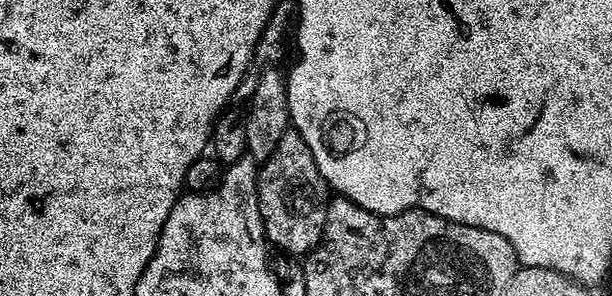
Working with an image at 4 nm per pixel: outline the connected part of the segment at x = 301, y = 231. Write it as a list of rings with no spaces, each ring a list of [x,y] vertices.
[[[293,128],[287,129],[285,136],[277,140],[277,148],[273,148],[269,157],[262,159],[257,180],[257,200],[263,231],[268,243],[276,251],[292,256],[306,256],[318,246],[323,238],[329,187],[325,176],[321,176],[321,168],[317,168],[317,160],[313,160],[313,152],[309,152],[309,144],[305,144],[305,140],[301,140],[301,136]]]

